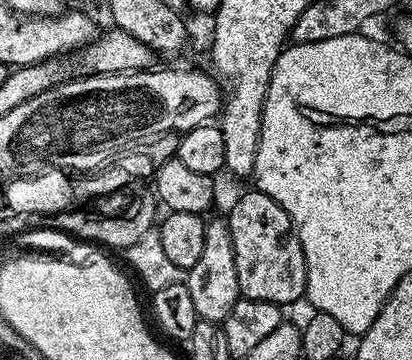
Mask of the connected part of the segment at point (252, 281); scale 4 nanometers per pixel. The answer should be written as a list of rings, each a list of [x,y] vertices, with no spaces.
[[[256,187],[250,189],[250,193],[243,194],[227,214],[239,291],[247,299],[263,299],[263,303],[288,307],[292,301],[305,297],[307,267],[303,247],[287,211],[283,211],[271,195]]]

